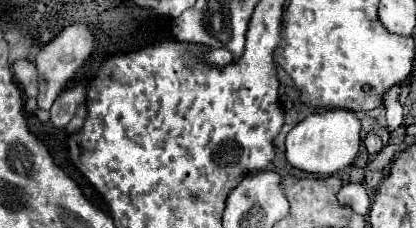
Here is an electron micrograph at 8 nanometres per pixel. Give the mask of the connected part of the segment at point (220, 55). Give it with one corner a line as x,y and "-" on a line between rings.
210,50
210,52
206,52
206,60
216,66
226,66
234,60
234,56
228,50

